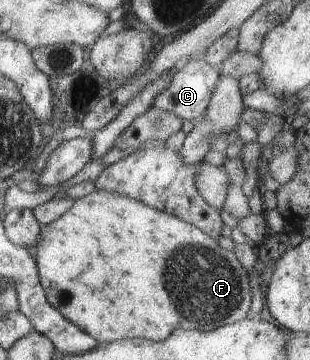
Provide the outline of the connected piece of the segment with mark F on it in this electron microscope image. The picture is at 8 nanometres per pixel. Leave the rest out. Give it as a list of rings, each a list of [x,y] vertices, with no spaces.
[[[94,191],[76,199],[74,205],[53,222],[42,226],[36,244],[35,261],[39,268],[39,281],[44,289],[47,301],[64,318],[87,332],[100,343],[113,343],[124,339],[148,339],[151,341],[166,340],[176,329],[191,331],[211,331],[224,325],[241,322],[247,319],[252,303],[252,290],[249,283],[250,273],[242,267],[236,255],[218,245],[218,241],[204,234],[197,226],[188,224],[167,212],[153,209],[140,201],[106,191]]]

